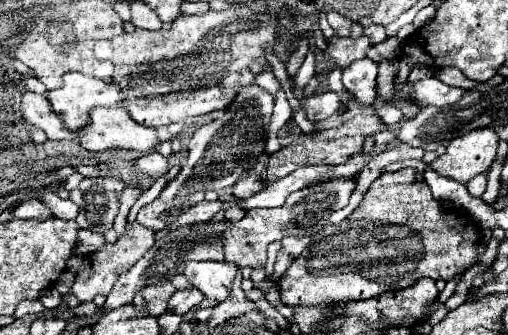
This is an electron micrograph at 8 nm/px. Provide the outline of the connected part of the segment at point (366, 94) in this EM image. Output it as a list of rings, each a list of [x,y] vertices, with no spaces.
[[[363,58],[353,62],[347,70],[343,70],[343,84],[353,94],[357,102],[363,106],[371,106],[377,98],[375,78],[377,78],[377,62]]]

